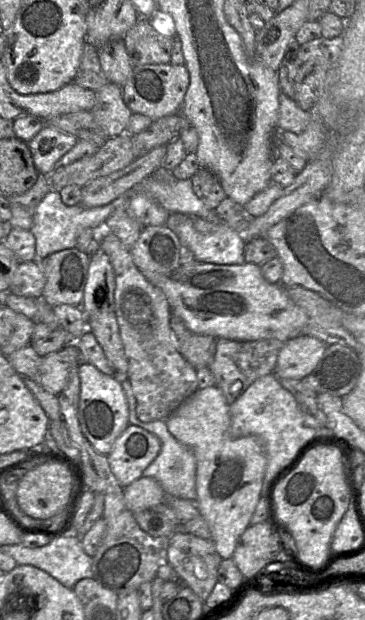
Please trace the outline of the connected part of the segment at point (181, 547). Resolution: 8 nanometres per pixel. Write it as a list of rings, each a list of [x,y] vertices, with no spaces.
[[[176,532],[169,541],[167,561],[182,583],[191,588],[205,602],[218,582],[217,573],[222,561],[211,540],[202,539],[185,532]]]

